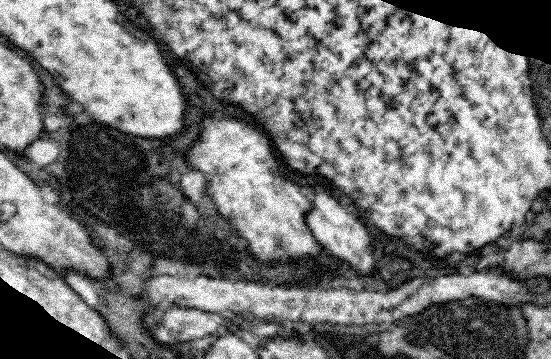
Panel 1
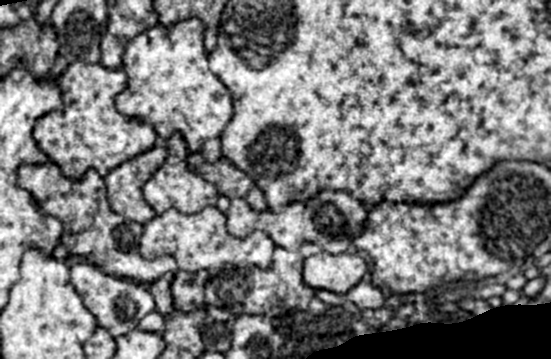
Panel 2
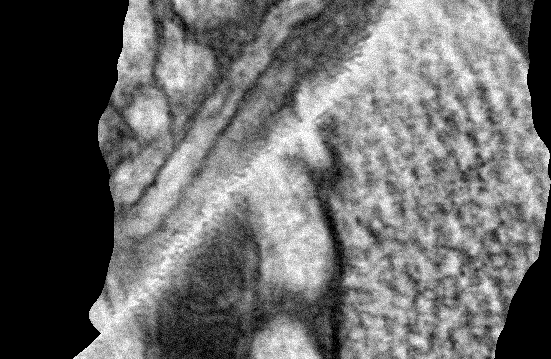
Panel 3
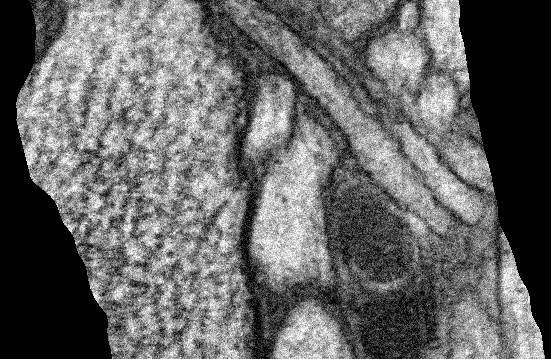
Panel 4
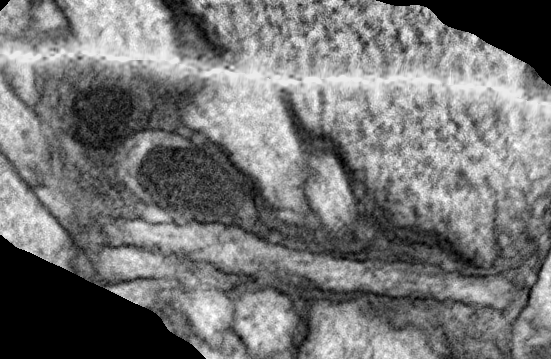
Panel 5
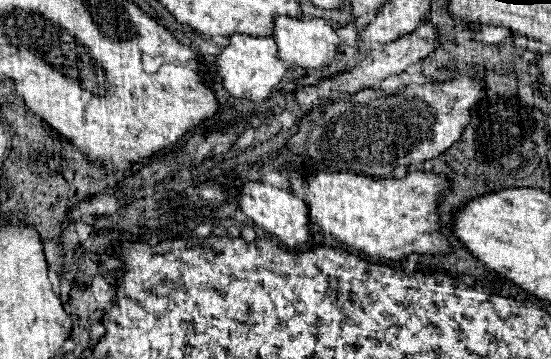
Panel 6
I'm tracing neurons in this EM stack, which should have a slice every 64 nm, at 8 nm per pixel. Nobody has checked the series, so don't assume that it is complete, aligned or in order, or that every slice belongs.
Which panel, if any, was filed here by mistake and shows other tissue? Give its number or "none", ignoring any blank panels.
2

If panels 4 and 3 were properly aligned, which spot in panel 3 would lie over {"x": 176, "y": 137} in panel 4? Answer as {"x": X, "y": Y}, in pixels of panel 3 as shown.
{"x": 402, "y": 153}

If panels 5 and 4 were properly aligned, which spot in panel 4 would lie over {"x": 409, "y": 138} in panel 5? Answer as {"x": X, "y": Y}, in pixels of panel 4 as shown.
{"x": 170, "y": 132}

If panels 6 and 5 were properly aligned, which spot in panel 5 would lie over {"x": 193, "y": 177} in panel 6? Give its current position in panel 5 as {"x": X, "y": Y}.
{"x": 370, "y": 254}

